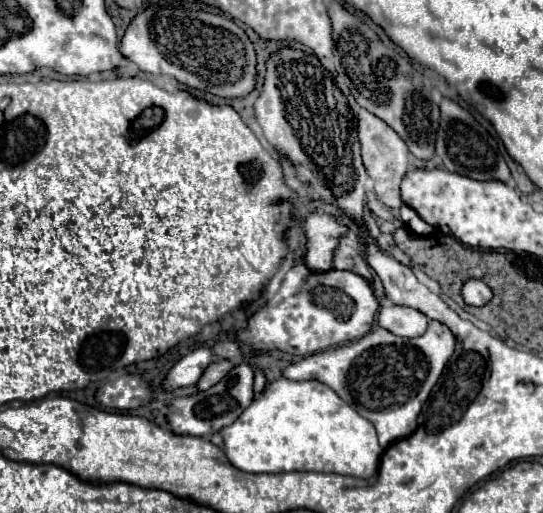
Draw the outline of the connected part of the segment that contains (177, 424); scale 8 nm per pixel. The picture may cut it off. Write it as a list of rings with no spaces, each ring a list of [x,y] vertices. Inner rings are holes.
[[[244,357],[240,363],[234,365],[234,369],[222,381],[218,381],[208,391],[200,391],[200,393],[194,393],[190,397],[174,399],[170,403],[170,413],[168,413],[168,421],[172,425],[172,431],[178,433],[178,435],[198,435],[198,437],[202,437],[202,435],[216,433],[222,427],[230,425],[252,403],[252,399],[254,399],[252,381],[254,381],[254,367]]]

